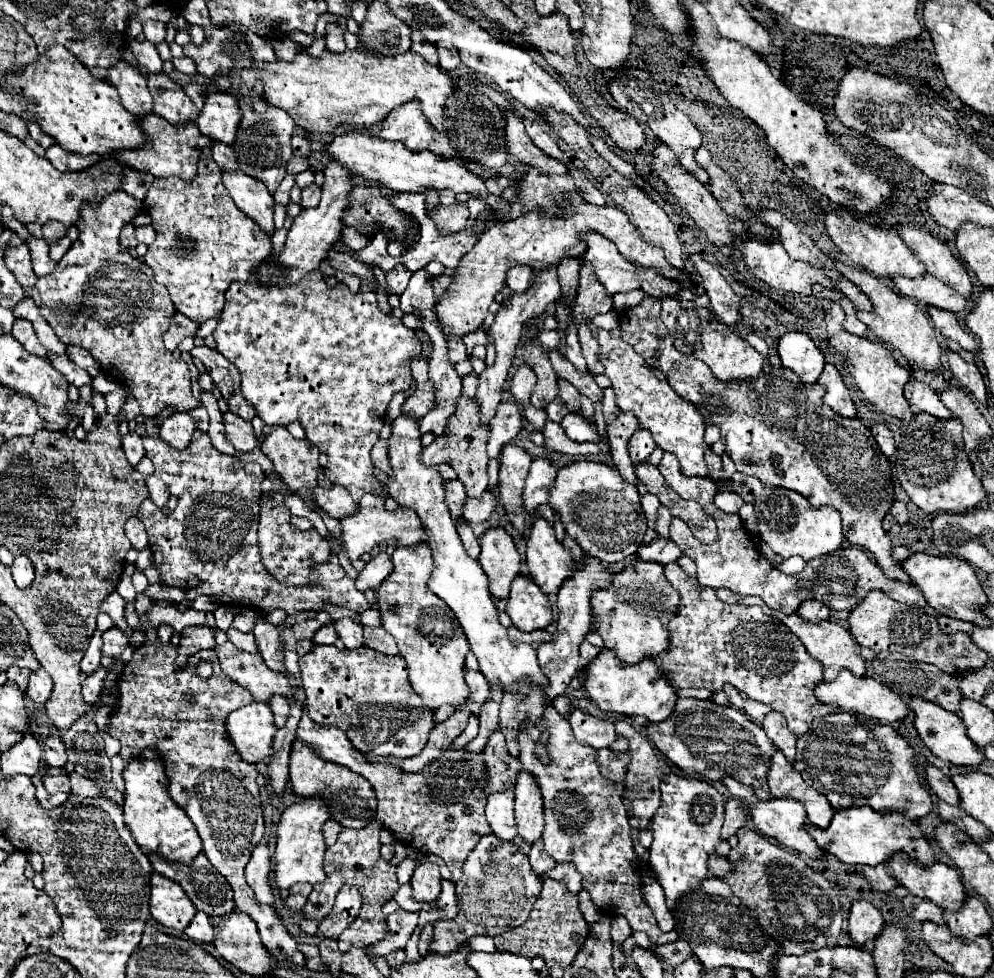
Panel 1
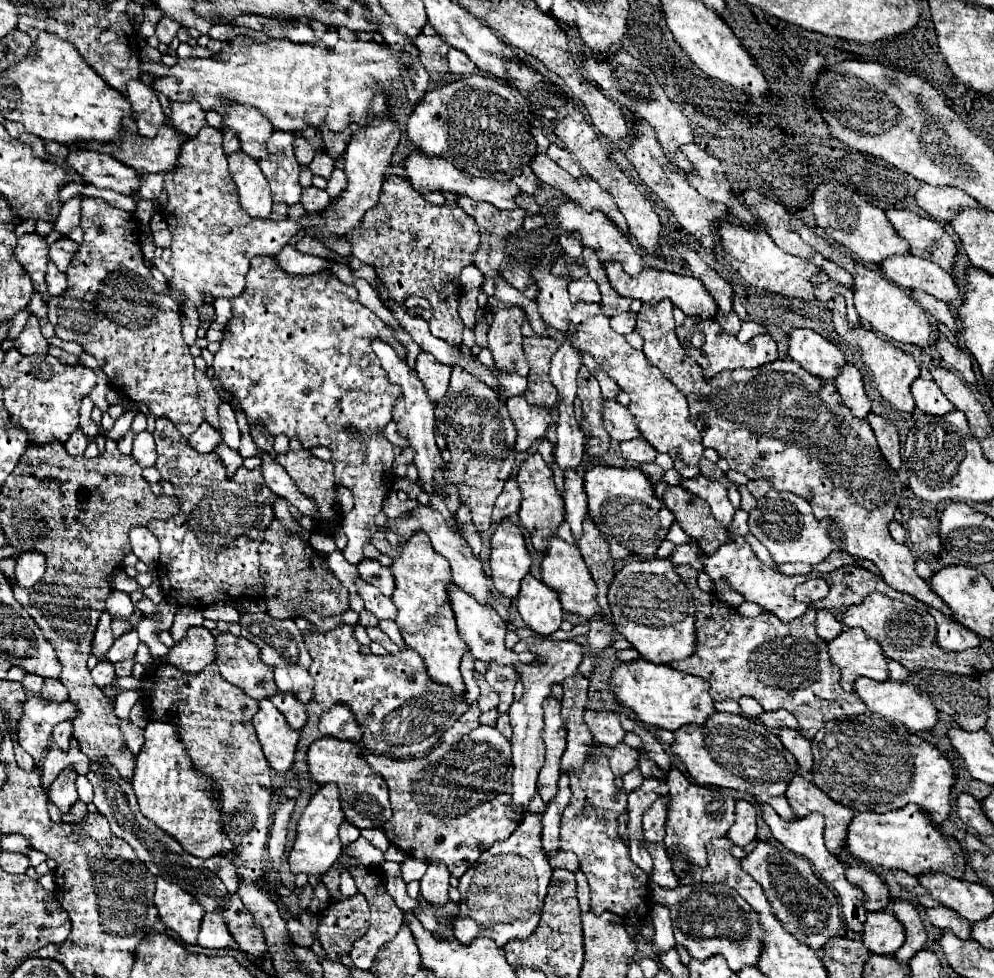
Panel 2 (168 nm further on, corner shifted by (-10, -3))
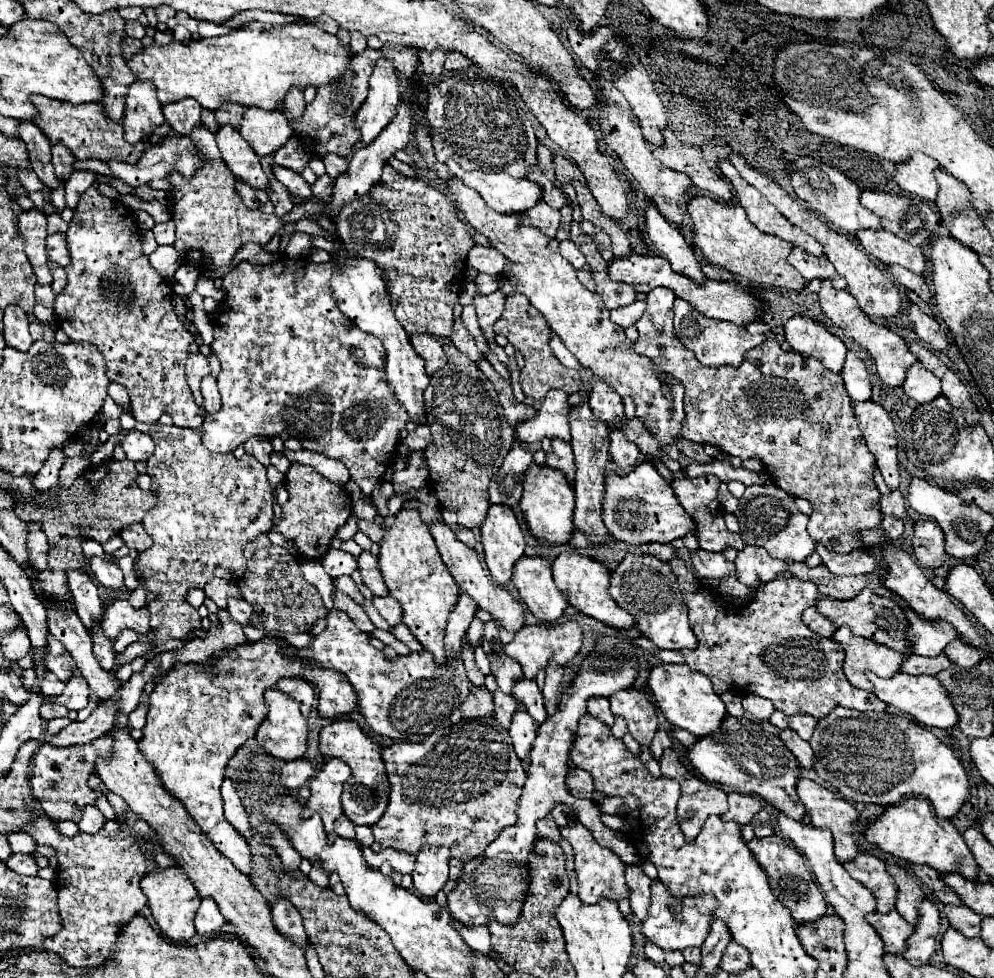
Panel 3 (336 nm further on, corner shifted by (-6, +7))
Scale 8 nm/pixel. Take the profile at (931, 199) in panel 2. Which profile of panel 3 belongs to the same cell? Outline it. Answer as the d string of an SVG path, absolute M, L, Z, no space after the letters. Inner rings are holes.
M911 154L909 162L897 164L895 180L901 190L919 196L921 200L935 202L939 184L935 180L935 170L943 170L939 162L925 154Z

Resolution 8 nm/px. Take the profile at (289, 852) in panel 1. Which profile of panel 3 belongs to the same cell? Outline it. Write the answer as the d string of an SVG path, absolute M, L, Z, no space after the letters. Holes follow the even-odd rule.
M333 758L333 760L327 760L317 772L317 776L309 782L311 796L303 806L303 818L321 814L325 832L329 834L329 842L337 838L333 832L333 822L343 814L341 812L341 792L349 776L351 776L349 766Z

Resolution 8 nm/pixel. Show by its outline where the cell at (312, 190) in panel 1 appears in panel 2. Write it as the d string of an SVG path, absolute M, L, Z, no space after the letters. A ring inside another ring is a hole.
M309 186L301 192L301 206L307 210L307 212L319 212L323 208L327 208L327 204L331 202L329 194L325 190L319 190L315 186Z

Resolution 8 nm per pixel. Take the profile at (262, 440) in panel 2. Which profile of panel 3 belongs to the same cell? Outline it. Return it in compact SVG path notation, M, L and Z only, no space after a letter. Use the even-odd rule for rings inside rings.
M265 436L249 438L243 448L245 448L247 454L253 454L261 464L269 466L269 454L273 452L273 446L271 446L271 440L269 438L265 438Z

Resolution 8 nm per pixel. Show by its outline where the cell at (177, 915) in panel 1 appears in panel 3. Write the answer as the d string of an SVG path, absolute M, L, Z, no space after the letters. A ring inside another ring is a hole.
M165 868L165 870L155 870L149 872L141 878L141 890L147 896L147 906L151 908L153 918L157 920L161 932L173 940L191 940L195 936L195 926L193 918L199 908L199 894L193 886L193 882L183 874L179 868Z

